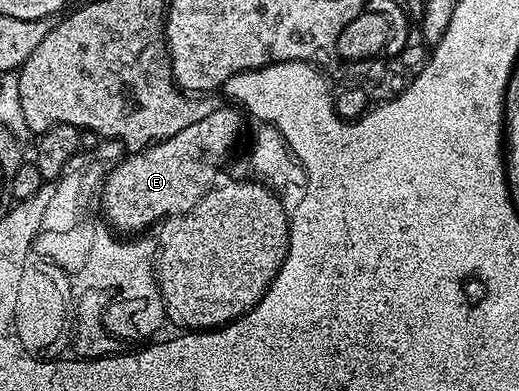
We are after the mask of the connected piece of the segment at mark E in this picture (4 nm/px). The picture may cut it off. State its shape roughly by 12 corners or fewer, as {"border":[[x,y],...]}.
{"border":[[221,105],[178,136],[121,158],[103,217],[124,236],[188,209],[235,148]]}

